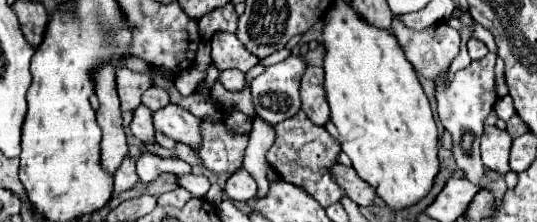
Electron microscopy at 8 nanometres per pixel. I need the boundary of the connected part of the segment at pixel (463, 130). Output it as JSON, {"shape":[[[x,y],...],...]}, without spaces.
{"shape":[[[489,54],[477,62],[471,62],[467,68],[455,74],[455,78],[449,84],[439,82],[437,84],[437,114],[447,132],[453,136],[453,156],[457,162],[457,168],[465,172],[465,178],[473,182],[477,188],[483,188],[485,178],[485,166],[481,162],[479,152],[479,138],[483,134],[483,120],[491,112],[491,108],[497,102],[495,96],[495,82],[493,82],[493,66],[495,66],[495,54]]]}

